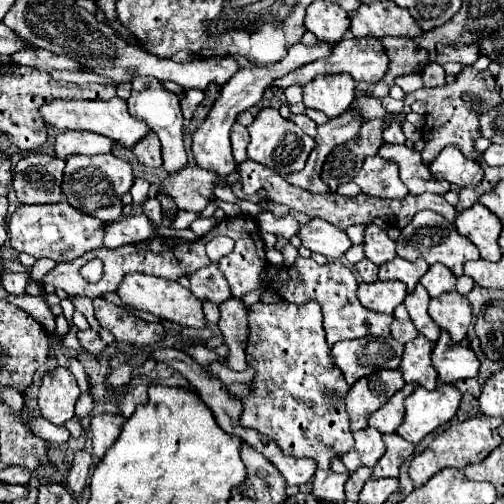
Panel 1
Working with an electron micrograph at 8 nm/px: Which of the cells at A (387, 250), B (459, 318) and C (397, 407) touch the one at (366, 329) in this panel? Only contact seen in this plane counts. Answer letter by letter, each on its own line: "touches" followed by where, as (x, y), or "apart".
A: apart
B: apart
C: apart

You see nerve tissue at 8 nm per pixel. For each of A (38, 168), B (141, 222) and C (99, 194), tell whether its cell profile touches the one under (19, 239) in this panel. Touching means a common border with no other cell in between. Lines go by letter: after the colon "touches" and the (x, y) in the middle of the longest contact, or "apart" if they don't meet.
A: touches (42, 203)
B: touches (104, 235)
C: touches (84, 212)

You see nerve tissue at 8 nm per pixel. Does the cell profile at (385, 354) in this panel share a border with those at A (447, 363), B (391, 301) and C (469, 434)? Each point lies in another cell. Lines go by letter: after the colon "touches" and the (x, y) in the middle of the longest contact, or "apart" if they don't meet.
A: apart
B: apart
C: apart

